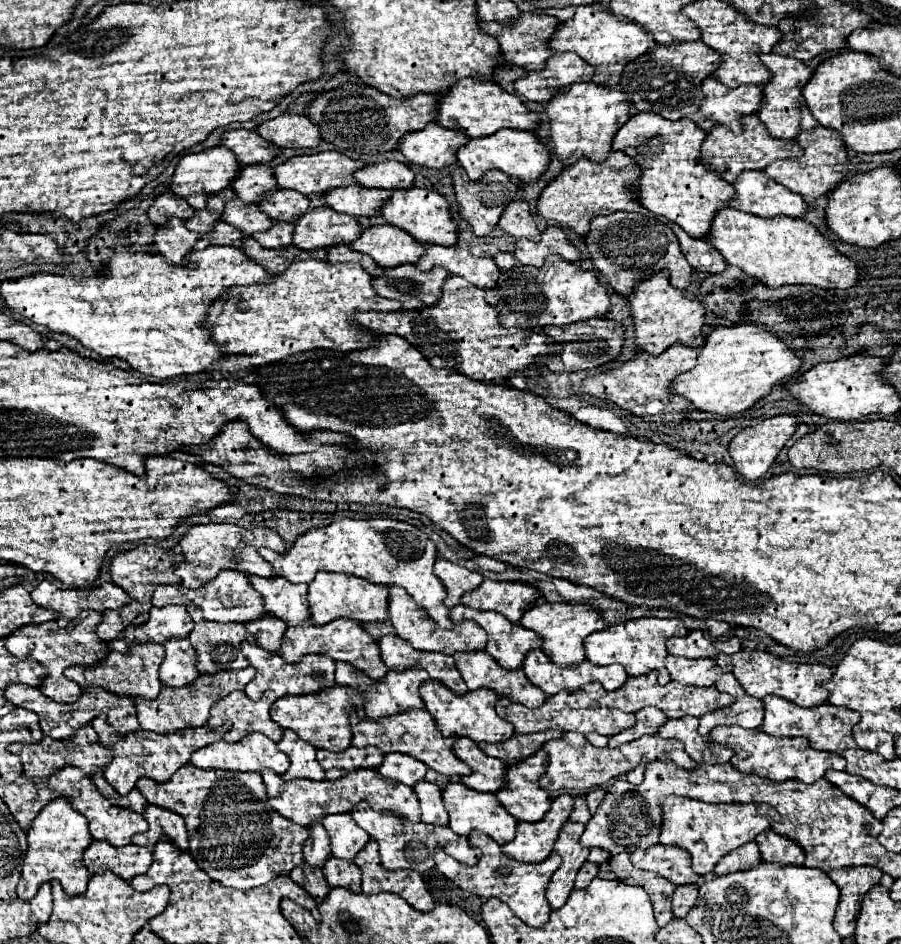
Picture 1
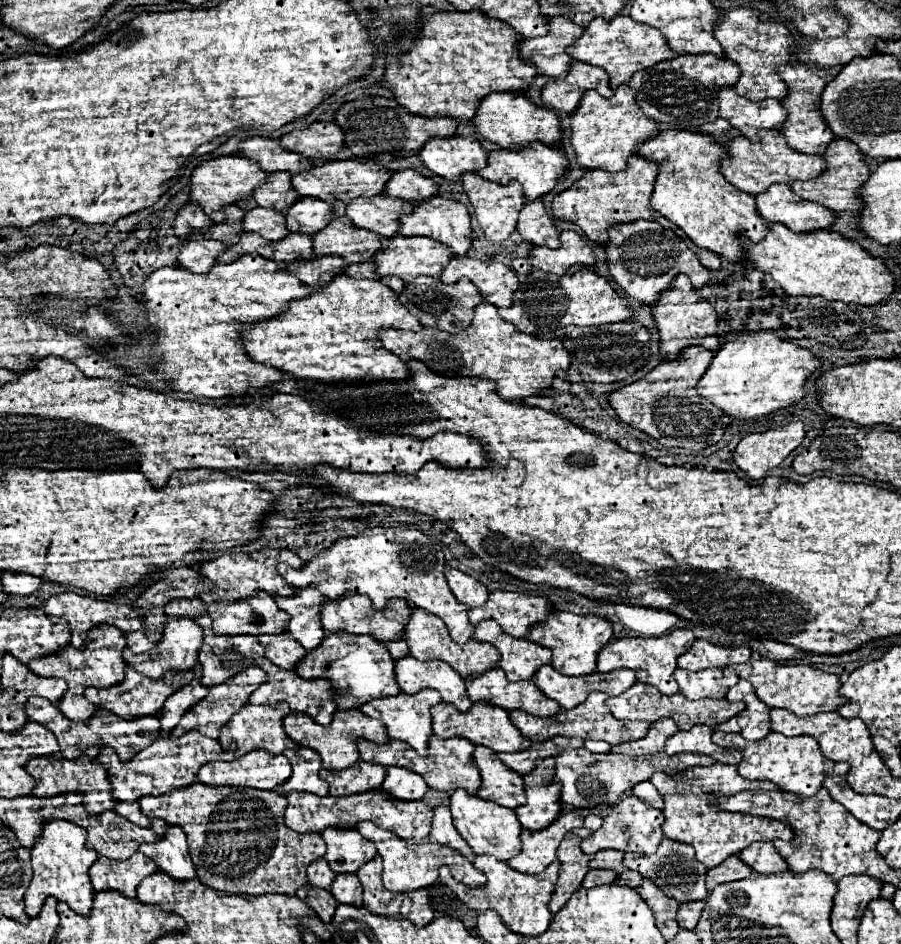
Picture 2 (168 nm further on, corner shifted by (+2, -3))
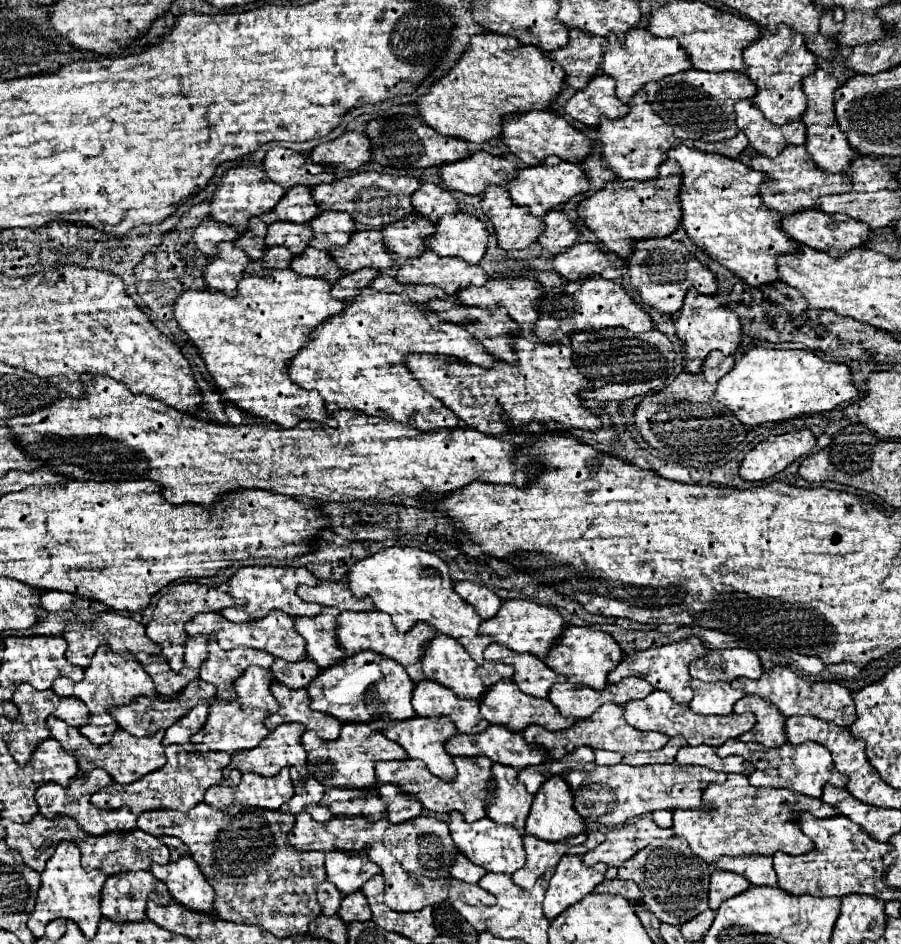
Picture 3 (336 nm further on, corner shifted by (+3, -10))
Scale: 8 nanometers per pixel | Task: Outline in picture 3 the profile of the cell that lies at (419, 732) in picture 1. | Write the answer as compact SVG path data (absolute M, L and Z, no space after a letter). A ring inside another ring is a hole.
M454 756L454 766L456 766L456 778L444 780L434 776L424 762L420 760L382 760L376 762L376 778L380 784L398 784L402 786L404 792L416 796L424 808L432 812L462 812L466 820L474 822L484 818L484 794L486 794L486 784L488 784L488 770L492 766L490 758L464 758L464 756Z

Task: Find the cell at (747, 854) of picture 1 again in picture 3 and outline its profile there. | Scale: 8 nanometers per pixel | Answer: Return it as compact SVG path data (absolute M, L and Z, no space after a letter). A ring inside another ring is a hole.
M716 870L710 876L710 892L708 892L710 900L708 900L708 904L712 910L716 910L726 898L732 898L748 888L750 888L750 882L746 878L742 878L740 874Z

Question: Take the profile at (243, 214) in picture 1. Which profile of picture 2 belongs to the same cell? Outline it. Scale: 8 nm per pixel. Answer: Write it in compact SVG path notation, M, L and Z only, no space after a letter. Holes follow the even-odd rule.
M255 207L245 213L245 219L241 225L245 231L259 233L269 241L281 241L289 235L289 229L285 227L285 213L273 211L273 209Z

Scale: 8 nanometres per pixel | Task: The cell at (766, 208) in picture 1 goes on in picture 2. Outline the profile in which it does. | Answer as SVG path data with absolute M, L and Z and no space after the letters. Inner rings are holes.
M771 185L769 191L757 195L757 211L769 223L783 223L795 233L829 229L837 213L797 197L787 185Z

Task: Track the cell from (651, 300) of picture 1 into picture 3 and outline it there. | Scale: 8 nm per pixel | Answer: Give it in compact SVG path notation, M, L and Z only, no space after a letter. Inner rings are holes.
M688 290L682 308L672 316L676 336L680 340L682 352L684 352L684 370L688 372L700 372L704 358L712 350L720 350L722 354L732 354L742 338L740 320L736 314L732 314L726 306L722 306L714 296L702 296L696 290Z

